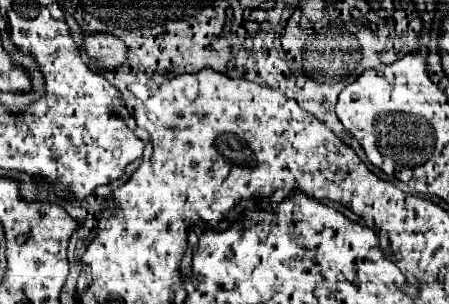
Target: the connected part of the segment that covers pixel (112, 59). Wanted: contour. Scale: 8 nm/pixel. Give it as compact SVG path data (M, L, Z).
M86 33L84 35L86 41L86 51L92 59L96 59L96 63L100 67L118 67L124 63L126 59L126 47L120 39L112 37L112 35L104 35L104 33Z

